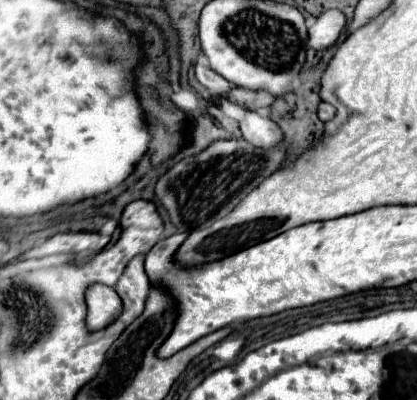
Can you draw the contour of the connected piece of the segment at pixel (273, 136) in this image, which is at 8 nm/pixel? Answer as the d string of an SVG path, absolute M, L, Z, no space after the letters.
M256 111L246 113L246 117L240 121L240 131L242 137L258 149L272 149L284 139L282 129L270 117Z

